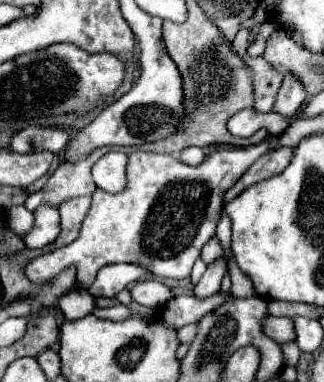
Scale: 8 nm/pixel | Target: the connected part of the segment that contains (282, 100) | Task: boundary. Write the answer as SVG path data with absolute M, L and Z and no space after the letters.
M288 73L288 75L284 75L284 83L282 83L280 91L278 91L274 111L284 115L284 117L290 117L300 107L300 103L304 99L306 99L304 85L300 83L300 79L296 79L296 75Z

